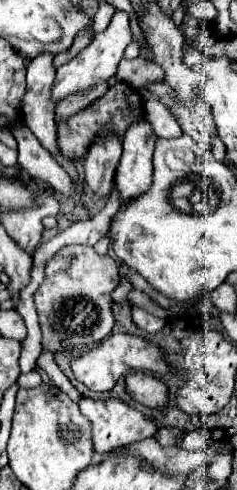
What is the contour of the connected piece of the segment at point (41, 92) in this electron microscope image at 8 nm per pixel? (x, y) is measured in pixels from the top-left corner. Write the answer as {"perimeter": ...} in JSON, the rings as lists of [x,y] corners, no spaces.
{"perimeter":[[[41,54],[27,64],[27,94],[23,100],[25,124],[49,150],[57,152],[55,140],[55,104],[51,104],[51,84],[55,66],[51,54]]]}

